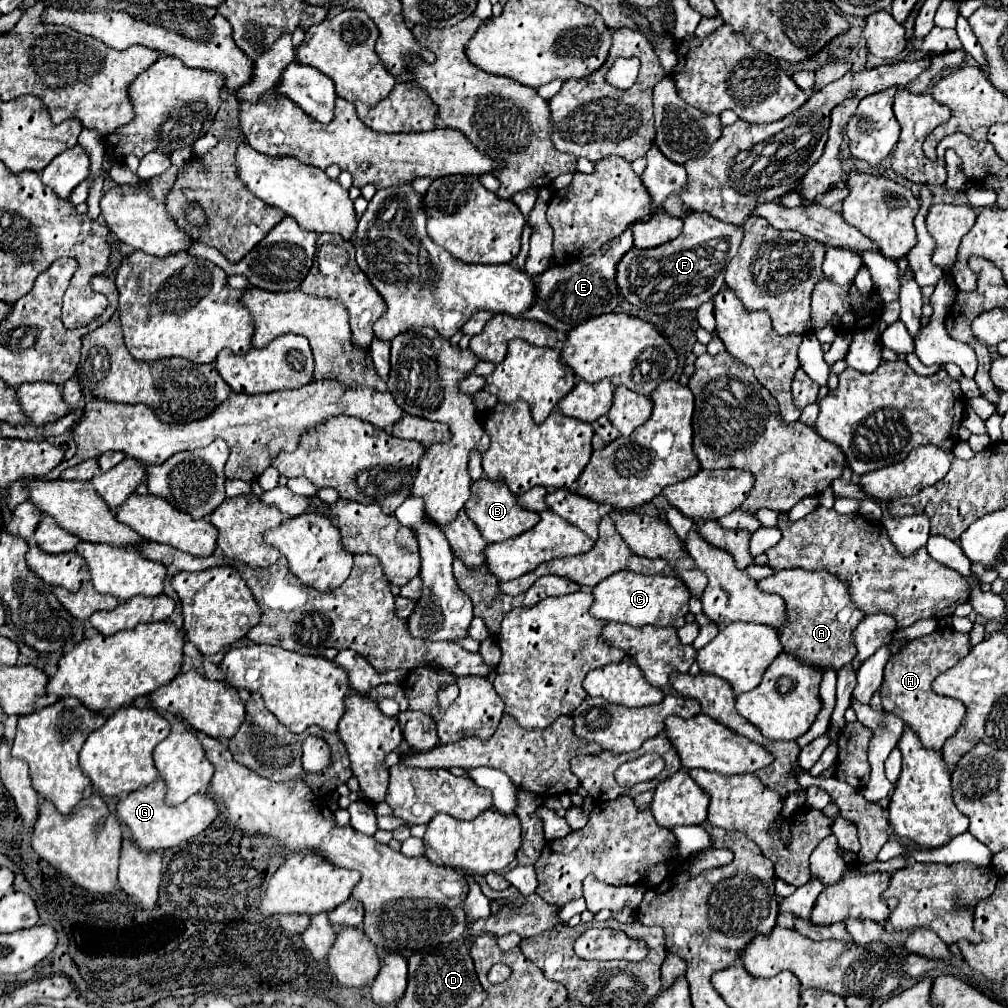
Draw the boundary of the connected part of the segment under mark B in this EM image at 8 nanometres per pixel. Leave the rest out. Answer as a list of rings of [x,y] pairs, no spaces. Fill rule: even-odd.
[[[486,476],[472,484],[472,496],[464,504],[464,510],[468,512],[468,518],[480,528],[480,534],[488,544],[516,538],[522,532],[530,530],[540,520],[540,514],[530,512],[518,504],[518,498],[508,490],[508,486],[502,480],[490,480]]]

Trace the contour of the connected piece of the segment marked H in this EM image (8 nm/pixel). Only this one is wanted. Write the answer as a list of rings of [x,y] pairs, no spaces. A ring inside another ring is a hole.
[[[938,628],[928,636],[910,640],[900,654],[892,656],[884,668],[884,682],[880,686],[882,708],[900,716],[920,738],[924,748],[942,750],[944,742],[954,736],[966,716],[966,706],[948,696],[938,696],[932,690],[932,682],[938,674],[952,668],[970,652],[968,634],[960,634],[954,628]]]

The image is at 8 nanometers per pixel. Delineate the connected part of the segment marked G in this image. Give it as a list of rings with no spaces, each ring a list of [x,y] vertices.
[[[158,778],[152,784],[128,794],[116,806],[118,818],[132,830],[132,838],[142,850],[164,850],[178,846],[180,842],[198,836],[218,816],[218,806],[208,794],[194,794],[180,806],[168,806],[164,798],[166,798],[166,784],[162,778]]]

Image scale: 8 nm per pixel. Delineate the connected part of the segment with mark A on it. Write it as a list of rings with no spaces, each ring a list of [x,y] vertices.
[[[778,570],[774,576],[758,582],[760,590],[778,594],[786,604],[786,624],[780,632],[780,642],[788,654],[806,660],[820,670],[838,670],[856,658],[856,648],[852,640],[854,628],[860,624],[864,614],[850,600],[850,590],[838,576],[820,570]]]

